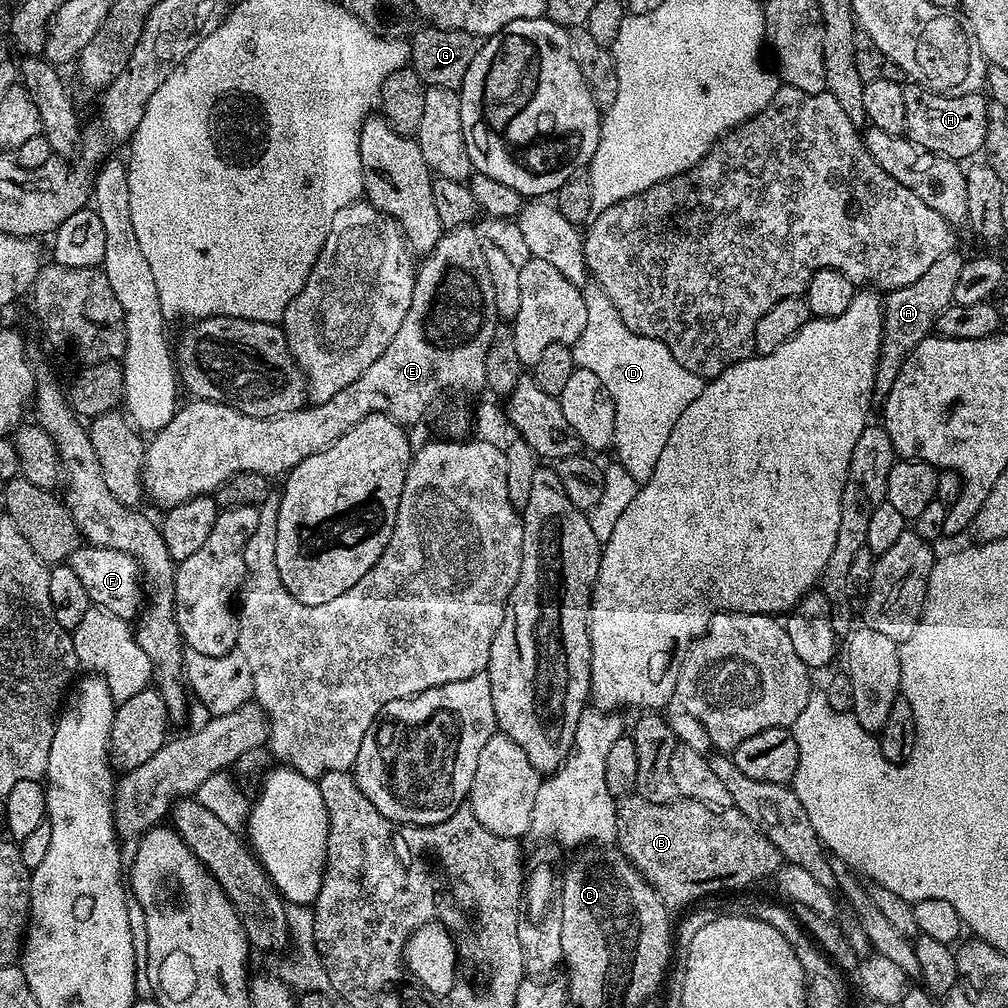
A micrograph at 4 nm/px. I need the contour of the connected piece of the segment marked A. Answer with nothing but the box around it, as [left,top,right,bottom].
[875,250,965,398]

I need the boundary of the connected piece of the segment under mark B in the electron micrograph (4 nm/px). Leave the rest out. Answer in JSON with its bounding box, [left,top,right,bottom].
[615,794,782,910]

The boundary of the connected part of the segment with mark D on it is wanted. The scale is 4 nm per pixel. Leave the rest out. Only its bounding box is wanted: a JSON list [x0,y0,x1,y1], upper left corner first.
[570,283,705,481]

